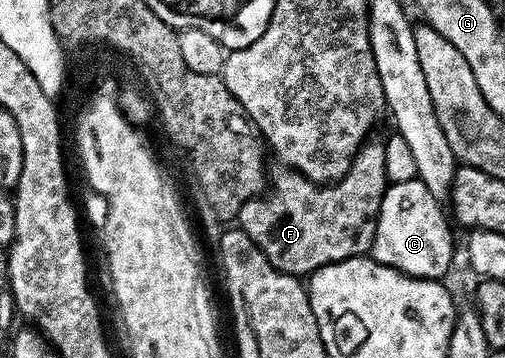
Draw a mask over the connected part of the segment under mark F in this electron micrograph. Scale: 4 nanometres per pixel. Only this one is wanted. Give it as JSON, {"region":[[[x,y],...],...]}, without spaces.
{"region":[[[366,141],[353,158],[351,169],[337,183],[313,183],[291,167],[277,165],[267,175],[267,187],[257,198],[239,209],[235,223],[259,245],[267,261],[288,275],[308,277],[328,263],[343,257],[341,239],[329,231],[329,223],[349,223],[349,251],[353,257],[373,250],[373,238],[385,188],[389,178],[385,172],[385,144]]]}

